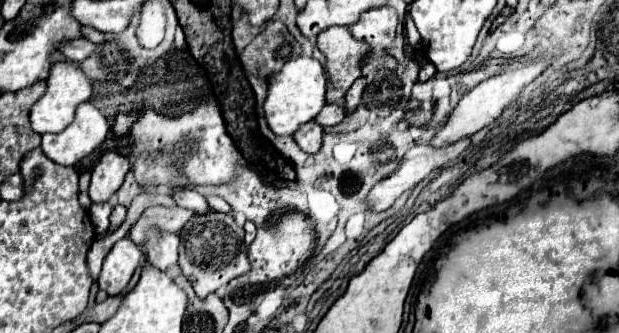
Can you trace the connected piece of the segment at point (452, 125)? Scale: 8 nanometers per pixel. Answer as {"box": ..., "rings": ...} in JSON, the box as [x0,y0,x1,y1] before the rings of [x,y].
{"box":[430,60,548,148],"rings":[[[536,60],[536,62],[530,62],[530,64],[522,66],[522,68],[504,70],[504,72],[500,72],[500,74],[494,74],[494,76],[490,76],[488,80],[484,80],[482,84],[478,84],[474,90],[470,90],[468,94],[464,94],[464,96],[460,98],[458,106],[456,106],[454,112],[448,116],[446,124],[444,124],[444,126],[434,134],[434,138],[430,140],[430,146],[436,148],[436,146],[454,144],[454,142],[458,142],[458,140],[462,140],[462,138],[474,136],[478,130],[482,130],[484,126],[492,124],[492,122],[502,114],[502,110],[504,110],[510,102],[514,102],[514,98],[520,94],[520,90],[522,90],[526,84],[530,84],[538,74],[542,74],[542,72],[546,70],[546,66],[548,66],[548,62]]]}

